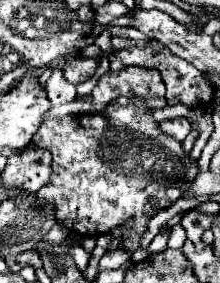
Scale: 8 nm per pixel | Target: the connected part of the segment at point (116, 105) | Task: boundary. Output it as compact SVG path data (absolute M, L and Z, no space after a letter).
M115 98L107 108L105 114L79 114L79 116L65 116L65 118L49 118L45 120L33 136L37 146L43 146L51 152L51 178L49 182L37 192L37 200L43 204L51 204L55 210L55 220L73 230L81 236L101 236L125 224L127 218L135 218L133 230L123 234L121 246L135 252L139 248L139 234L147 228L149 218L143 214L143 204L147 198L155 198L157 208L167 208L185 192L185 180L191 184L197 176L197 166L185 162L185 154L181 144L169 138L159 130L159 124L145 116L149 108L143 102L131 98Z

